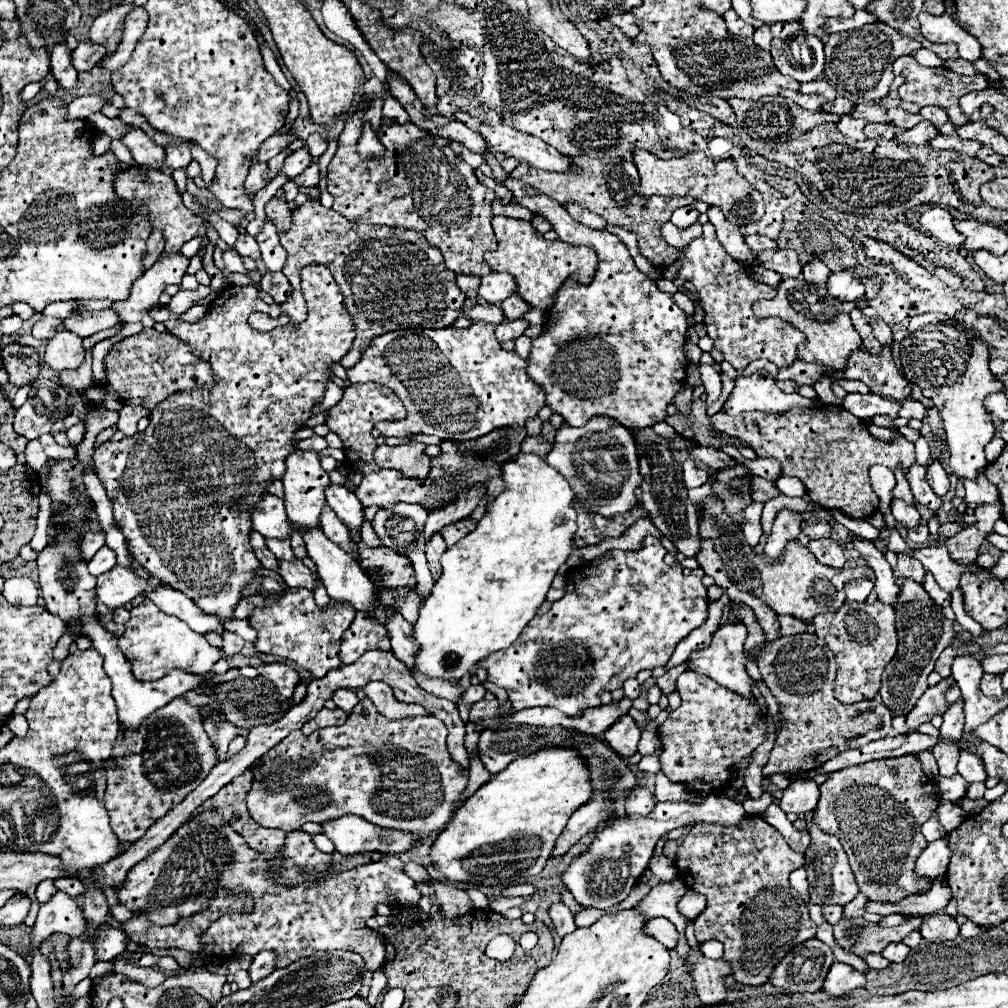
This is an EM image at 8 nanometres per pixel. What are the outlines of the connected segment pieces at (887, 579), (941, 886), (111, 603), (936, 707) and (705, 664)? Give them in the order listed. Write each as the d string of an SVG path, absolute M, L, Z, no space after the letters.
M850 535L852 537L852 543L854 547L858 549L860 557L868 563L868 567L874 571L876 575L876 581L874 581L874 589L878 593L878 601L880 603L886 603L886 605L896 605L896 599L900 595L900 587L896 583L896 577L892 573L892 567L890 563L884 559L884 555L874 547L874 543L870 541L860 541L862 537L858 535Z
M942 879L932 881L932 887L924 893L924 895L910 895L910 899L906 899L900 905L884 905L884 903L866 903L866 911L878 913L878 915L890 915L890 913L902 913L902 915L932 915L938 913L946 907L946 903L950 901L950 889L948 883Z
M116 565L114 569L110 569L108 573L98 577L96 601L104 603L110 609L116 609L116 607L122 607L124 603L132 601L134 597L142 595L144 591L154 589L160 583L162 581L158 581L158 579L142 581L142 579L138 579L138 575L132 569Z
M952 675L944 677L938 685L928 687L914 705L914 709L906 715L908 731L916 731L922 723L932 721L934 715L942 715L958 699L960 699L960 689Z
M738 623L738 625L722 625L714 637L710 647L692 653L692 657L688 659L688 665L692 671L696 673L704 673L710 679L714 679L718 685L738 693L744 699L752 699L752 687L754 687L754 679L746 673L746 653L744 653L744 639L746 639L746 625Z

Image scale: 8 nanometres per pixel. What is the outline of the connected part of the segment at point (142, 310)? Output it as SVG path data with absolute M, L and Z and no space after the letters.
M182 253L162 255L160 261L154 263L140 279L134 281L130 289L130 297L124 301L114 301L112 309L124 323L138 323L152 307L158 305L158 297L166 285L180 285L190 259Z

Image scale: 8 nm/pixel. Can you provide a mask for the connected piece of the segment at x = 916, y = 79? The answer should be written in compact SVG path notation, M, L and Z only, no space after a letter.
M912 63L912 65L906 65L906 69L902 71L902 75L906 77L908 83L904 83L900 89L898 89L898 95L902 101L912 101L916 103L918 107L924 107L924 105L936 105L940 109L944 109L948 113L948 119L954 127L962 127L968 123L968 117L960 111L960 105L958 105L958 99L970 91L978 91L978 89L986 89L988 87L988 79L986 75L958 75L946 67L938 67L938 69L928 69L928 67L922 67L918 63Z

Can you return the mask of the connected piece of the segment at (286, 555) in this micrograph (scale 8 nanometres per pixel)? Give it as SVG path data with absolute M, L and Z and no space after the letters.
M268 539L266 545L268 545L268 549L270 549L270 551L280 559L280 561L288 561L288 563L294 563L294 561L296 561L296 555L292 553L292 547L290 547L288 539L286 539L286 541Z

